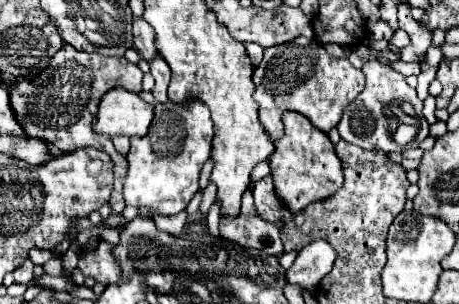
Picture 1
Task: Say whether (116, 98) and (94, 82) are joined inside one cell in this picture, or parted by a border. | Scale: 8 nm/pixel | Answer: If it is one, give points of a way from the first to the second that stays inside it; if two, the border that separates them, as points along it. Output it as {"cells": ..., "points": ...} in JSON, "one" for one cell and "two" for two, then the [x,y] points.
{"cells":"two","points":[[93,130],[93,119],[98,111],[99,103],[103,95],[107,94],[107,91],[111,91],[114,88],[123,88],[139,94]]}

